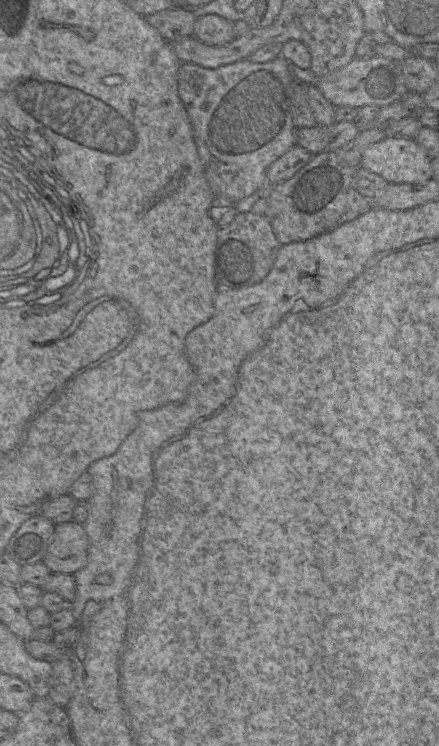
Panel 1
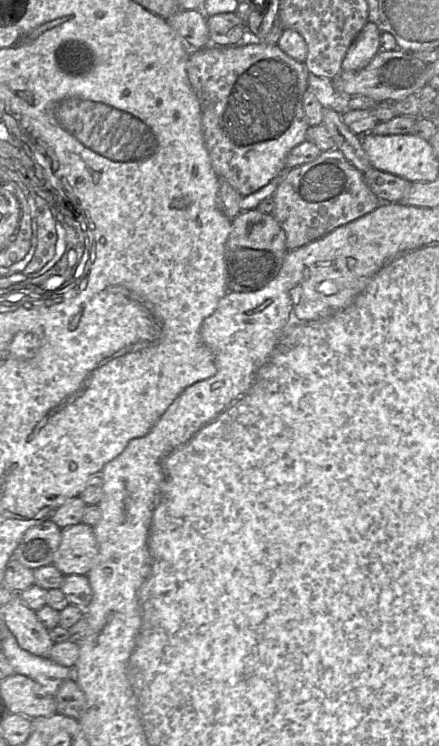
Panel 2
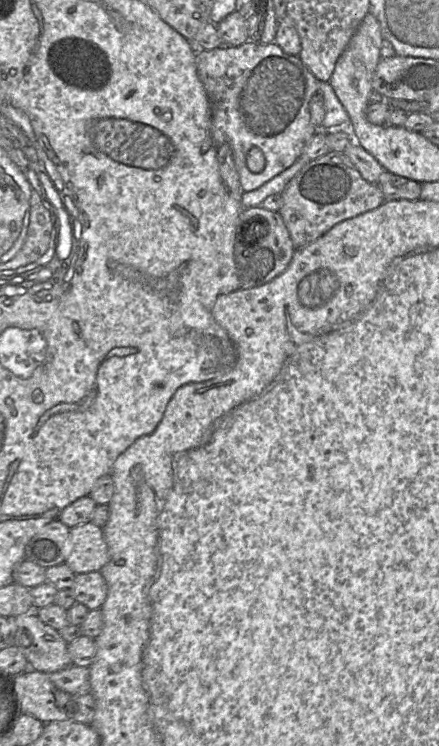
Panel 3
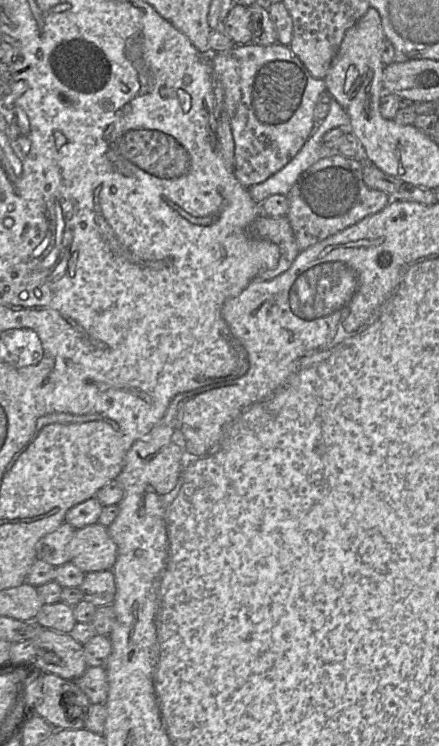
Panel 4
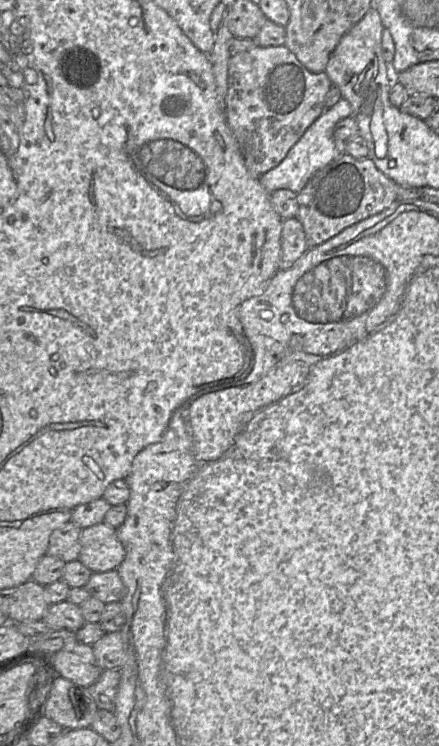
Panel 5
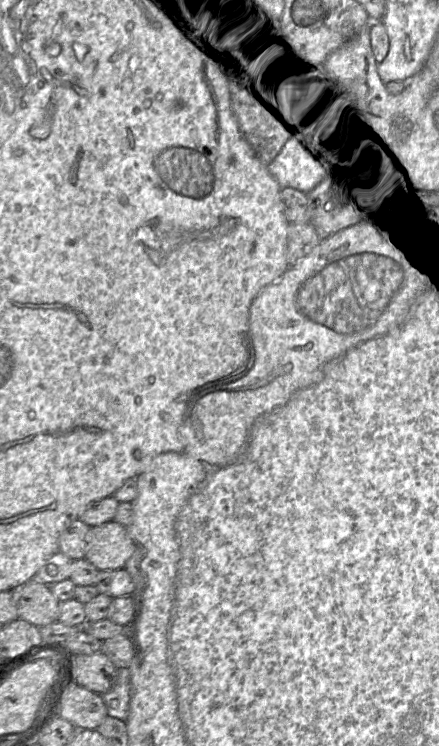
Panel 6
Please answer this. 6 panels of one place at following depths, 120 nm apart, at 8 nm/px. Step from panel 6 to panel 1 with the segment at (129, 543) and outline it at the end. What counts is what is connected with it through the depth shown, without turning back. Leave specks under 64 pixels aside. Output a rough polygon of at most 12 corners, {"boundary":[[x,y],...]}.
{"boundary":[[74,520],[56,524],[42,562],[73,575],[86,565],[89,538]]}

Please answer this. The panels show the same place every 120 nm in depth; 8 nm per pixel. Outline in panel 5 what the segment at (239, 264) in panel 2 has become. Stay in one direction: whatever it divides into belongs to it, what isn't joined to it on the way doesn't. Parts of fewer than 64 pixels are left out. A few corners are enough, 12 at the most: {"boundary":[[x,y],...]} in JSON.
{"boundary":[[283,219],[279,270],[308,249],[301,222]]}

